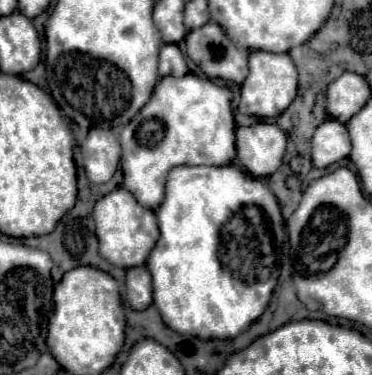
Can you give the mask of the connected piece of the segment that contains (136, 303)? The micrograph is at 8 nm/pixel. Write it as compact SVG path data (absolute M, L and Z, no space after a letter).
M145 265L127 269L127 301L133 309L145 309L153 301L153 287L151 275Z

